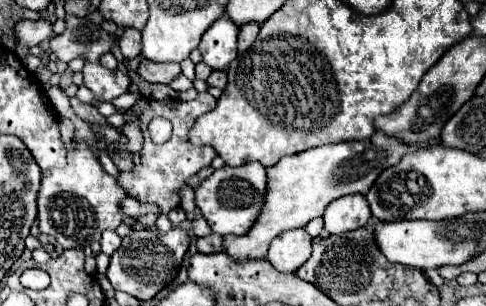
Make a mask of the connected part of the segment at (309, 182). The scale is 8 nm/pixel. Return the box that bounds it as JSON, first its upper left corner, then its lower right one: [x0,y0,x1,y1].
[225,132,441,258]

